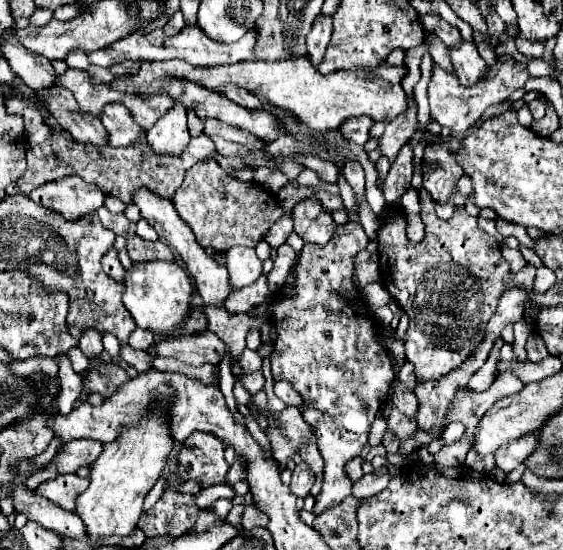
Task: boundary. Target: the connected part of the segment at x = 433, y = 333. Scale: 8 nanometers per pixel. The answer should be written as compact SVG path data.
M422 189L420 191L420 205L422 205L422 221L426 225L426 235L420 243L412 243L406 237L406 213L402 207L386 207L384 215L380 217L378 227L378 255L380 255L380 283L386 291L396 299L396 303L408 313L410 327L406 331L406 359L414 363L418 381L426 379L440 379L440 375L448 375L472 355L472 351L480 345L484 337L484 327L488 319L494 315L498 299L502 291L508 287L504 277L510 271L508 261L502 257L500 243L496 237L488 235L478 227L476 217L468 215L464 207L456 207L452 219L442 221L436 215L436 203L432 197Z

